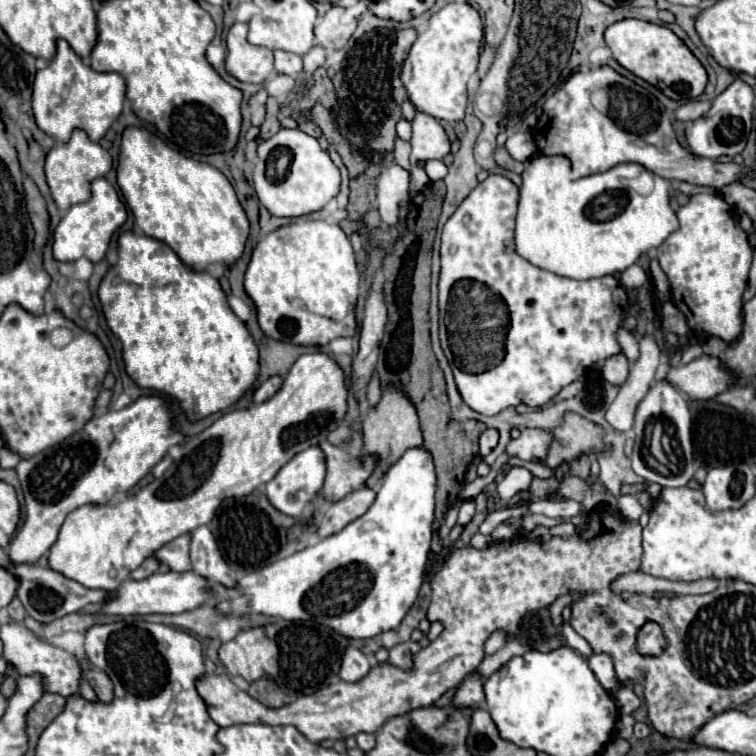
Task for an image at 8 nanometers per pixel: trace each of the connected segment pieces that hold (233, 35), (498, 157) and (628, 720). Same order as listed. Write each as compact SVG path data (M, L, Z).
M234 24L226 36L228 56L226 70L242 80L252 84L264 84L274 74L272 50L264 46L254 46L246 40L248 24Z
M496 148L494 160L496 160L496 164L498 164L500 168L504 168L504 170L512 170L512 172L516 172L516 174L522 174L522 170L524 170L524 164L522 164L522 162L516 162L516 160L506 152L506 148Z
M620 714L616 720L616 732L620 738L632 738L632 726L634 726L634 718L630 714Z

